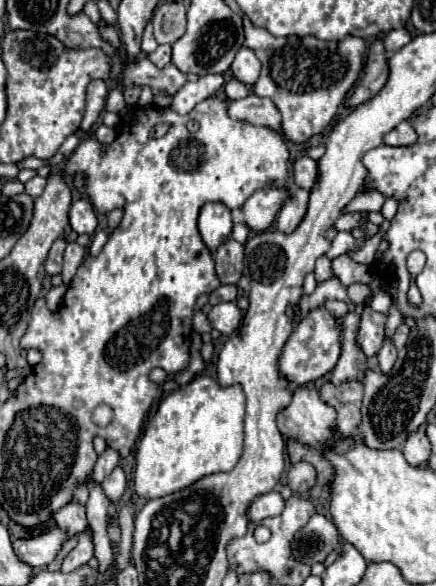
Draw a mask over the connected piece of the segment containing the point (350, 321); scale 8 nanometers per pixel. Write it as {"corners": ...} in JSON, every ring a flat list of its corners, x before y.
{"corners":[[356,304,356,310,350,312,344,318,344,348,342,348,342,356,336,364,336,368,332,370,332,382,340,384,344,380,362,380,364,378,364,370,366,366,366,356,362,352,362,348,356,344,356,334,358,334,358,326,360,326,360,312,362,312,362,304]]}

